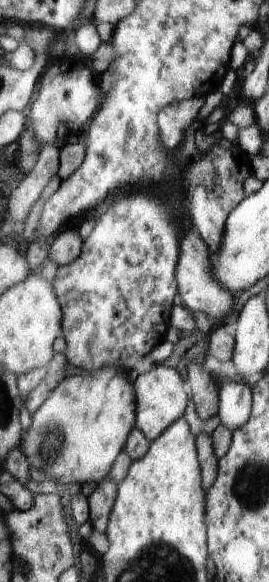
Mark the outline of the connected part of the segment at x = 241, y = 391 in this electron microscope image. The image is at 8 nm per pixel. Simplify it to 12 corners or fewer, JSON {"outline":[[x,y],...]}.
{"outline":[[221,382],[217,414],[231,432],[248,420],[250,385]]}

